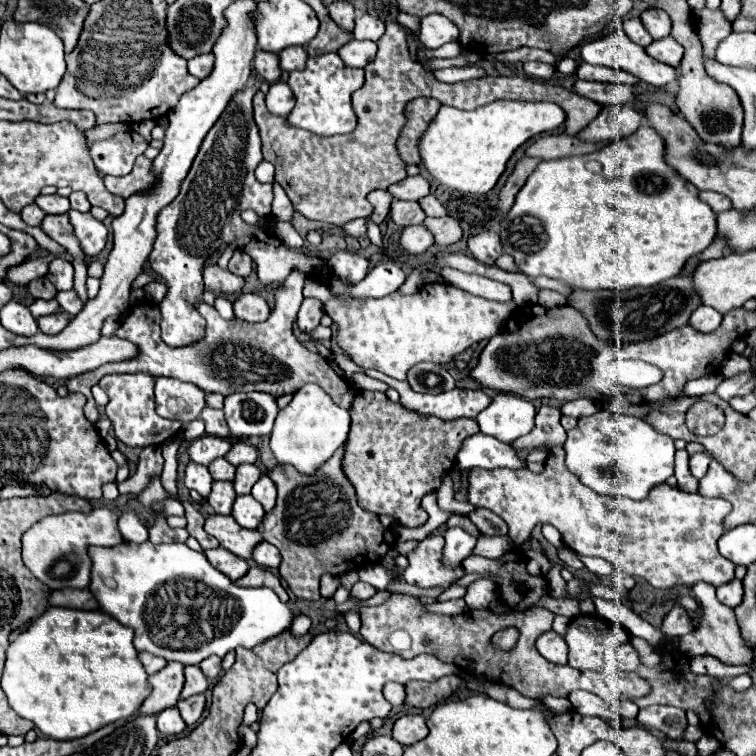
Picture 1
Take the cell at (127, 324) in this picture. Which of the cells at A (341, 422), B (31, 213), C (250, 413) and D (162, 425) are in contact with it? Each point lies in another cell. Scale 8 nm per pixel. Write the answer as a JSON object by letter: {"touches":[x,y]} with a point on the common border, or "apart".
{"A":{"touches":[325,393]},"B":"apart","C":{"touches":[252,390]},"D":{"touches":[127,372]}}

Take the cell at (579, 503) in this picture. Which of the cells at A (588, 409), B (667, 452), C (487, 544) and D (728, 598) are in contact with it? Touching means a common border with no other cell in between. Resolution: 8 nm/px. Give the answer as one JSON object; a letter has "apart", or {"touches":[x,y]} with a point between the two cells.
{"A":"apart","B":{"touches":[600,493]},"C":{"touches":[510,540]},"D":{"touches":[725,583]}}

